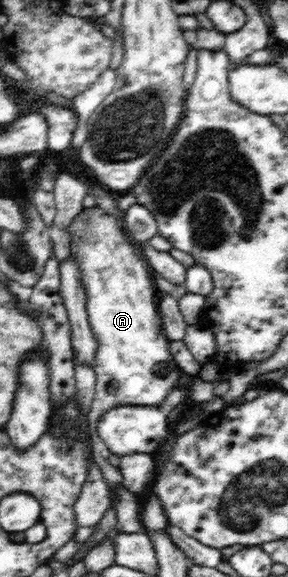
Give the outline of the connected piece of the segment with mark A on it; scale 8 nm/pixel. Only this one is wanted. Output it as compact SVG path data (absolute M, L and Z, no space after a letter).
M96 205L83 210L67 227L70 251L79 262L80 279L86 294L87 318L98 344L96 363L96 395L89 412L89 429L96 431L100 417L118 406L159 406L179 383L181 370L170 353L170 340L163 332L162 318L158 311L158 289L148 264L138 256L134 246L126 240L118 226L118 220L104 208Z

